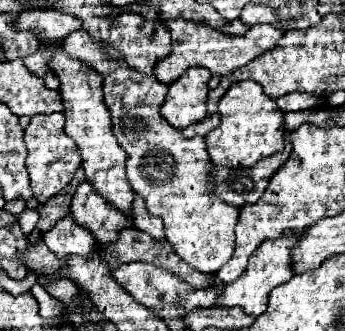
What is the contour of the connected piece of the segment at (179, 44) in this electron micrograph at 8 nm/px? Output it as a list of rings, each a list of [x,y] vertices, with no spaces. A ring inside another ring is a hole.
[[[168,19],[164,21],[164,27],[170,31],[172,37],[172,51],[168,53],[168,57],[164,57],[160,63],[156,63],[154,69],[154,77],[160,79],[160,83],[170,85],[172,81],[176,81],[188,67],[204,67],[212,73],[210,77],[210,89],[212,83],[230,75],[232,71],[248,65],[252,59],[256,59],[258,55],[262,55],[264,51],[272,49],[278,39],[282,37],[282,31],[272,27],[272,25],[254,25],[246,35],[242,37],[234,37],[234,35],[226,35],[226,33],[218,33],[216,29],[212,29],[210,25],[204,23],[196,23],[196,21],[186,21],[186,19]]]

